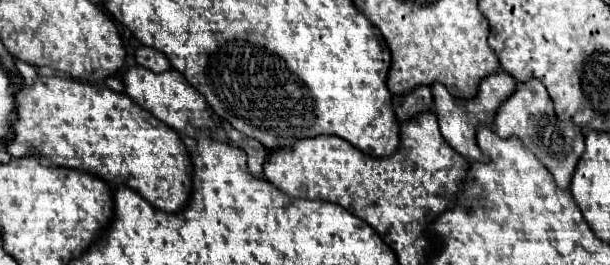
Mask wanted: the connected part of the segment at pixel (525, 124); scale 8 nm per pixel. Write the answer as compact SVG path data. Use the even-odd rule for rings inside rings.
M527 79L525 83L519 83L515 91L499 105L493 119L493 131L499 137L519 137L535 153L535 157L539 157L539 161L543 161L543 165L551 171L557 185L569 187L575 165L585 149L583 131L573 123L563 123L557 119L553 101L539 79Z

